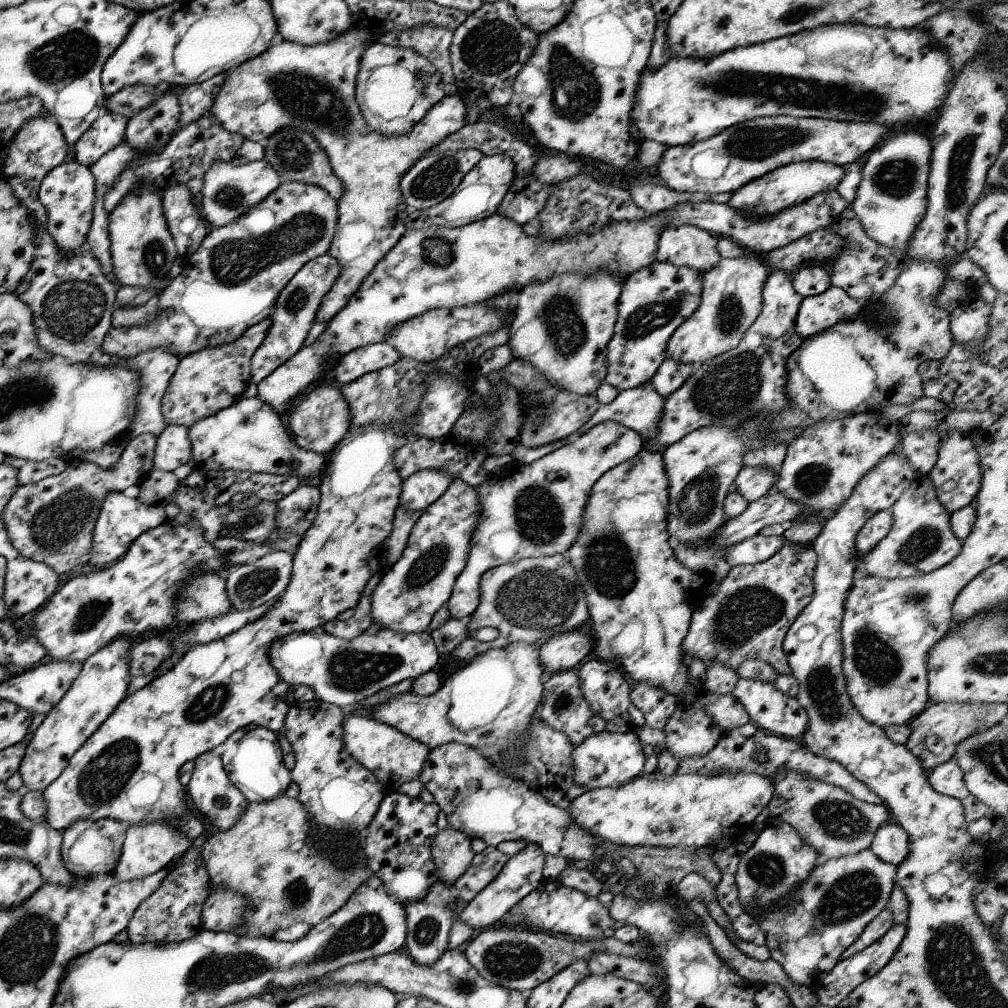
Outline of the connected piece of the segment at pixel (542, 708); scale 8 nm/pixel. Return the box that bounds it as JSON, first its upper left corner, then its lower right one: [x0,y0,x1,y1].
[535,669,604,747]

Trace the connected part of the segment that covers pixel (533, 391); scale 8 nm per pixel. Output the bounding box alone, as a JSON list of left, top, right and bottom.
[499,358,600,449]

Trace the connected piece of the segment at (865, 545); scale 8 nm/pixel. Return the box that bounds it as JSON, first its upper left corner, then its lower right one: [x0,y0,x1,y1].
[854,508,892,560]

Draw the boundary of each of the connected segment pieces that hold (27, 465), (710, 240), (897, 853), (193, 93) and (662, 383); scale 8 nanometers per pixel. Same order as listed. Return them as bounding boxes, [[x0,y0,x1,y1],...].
[[2,455,67,487],[656,225,721,273],[869,823,908,866],[176,72,227,131],[646,359,694,399]]

